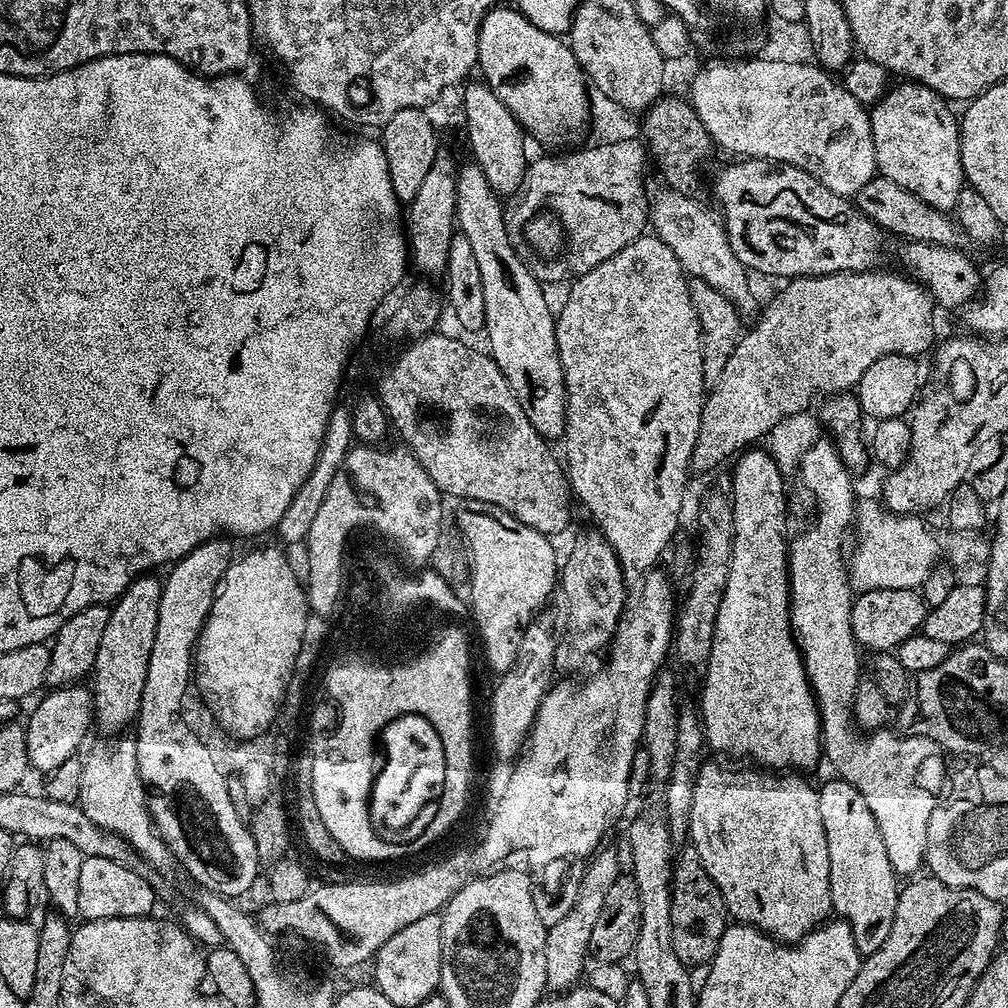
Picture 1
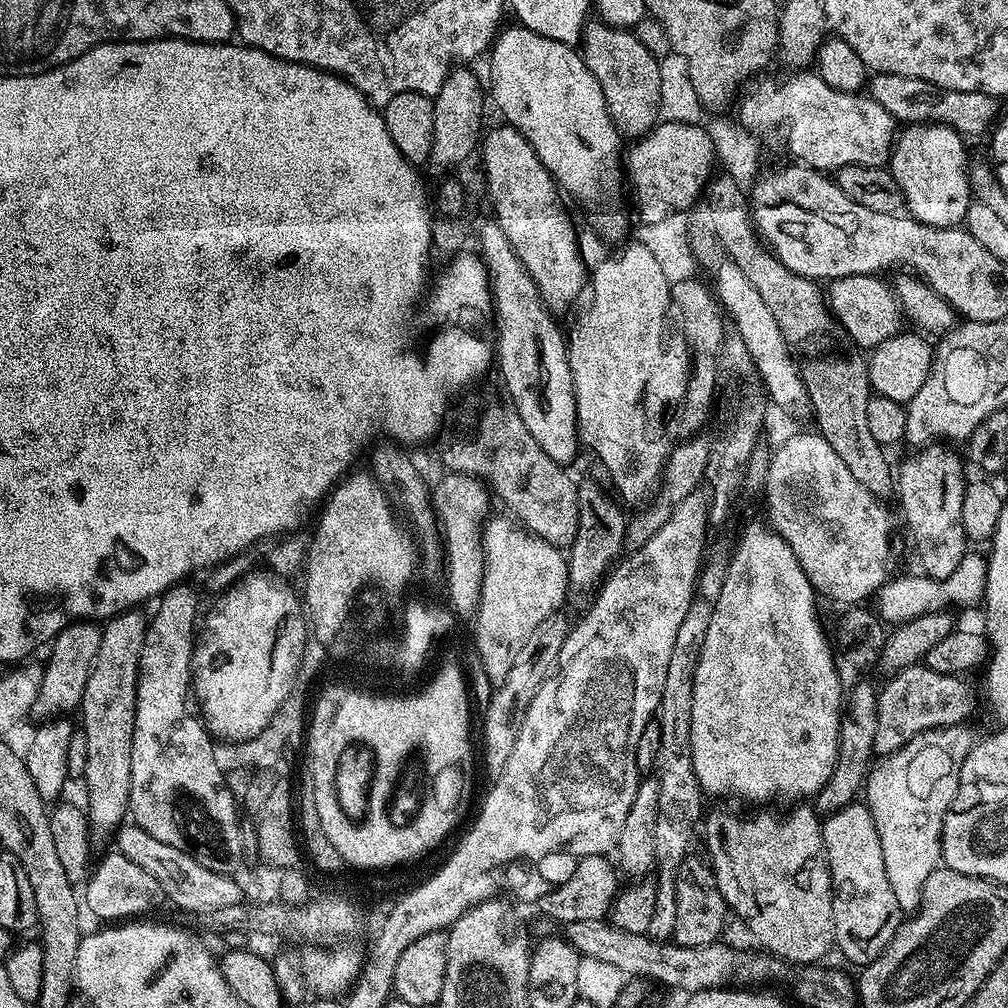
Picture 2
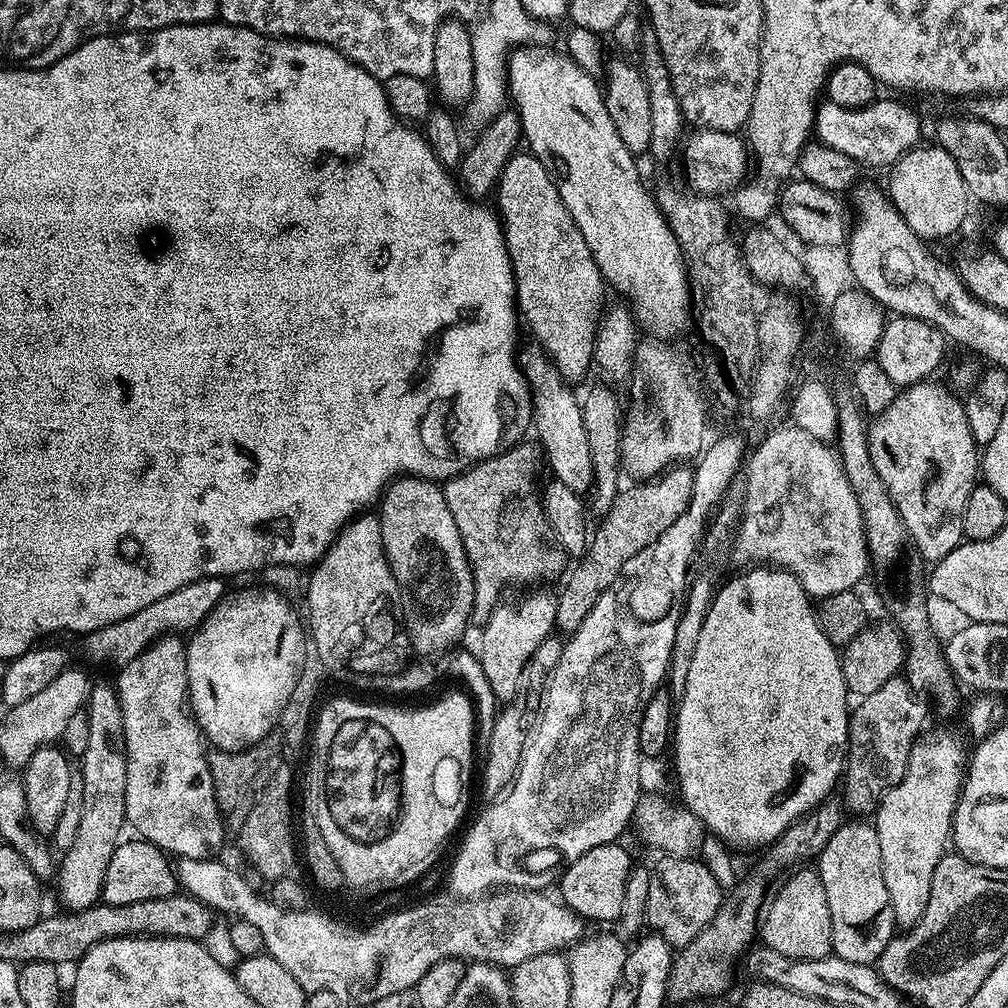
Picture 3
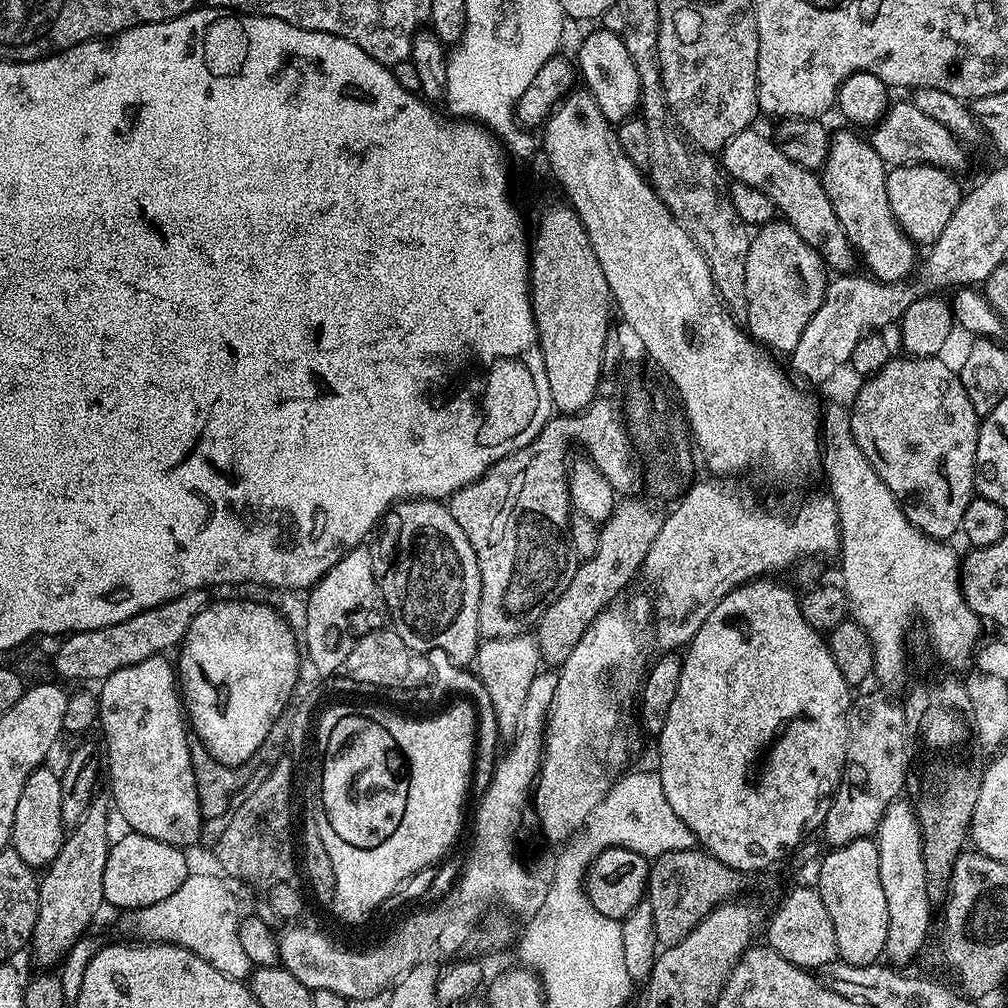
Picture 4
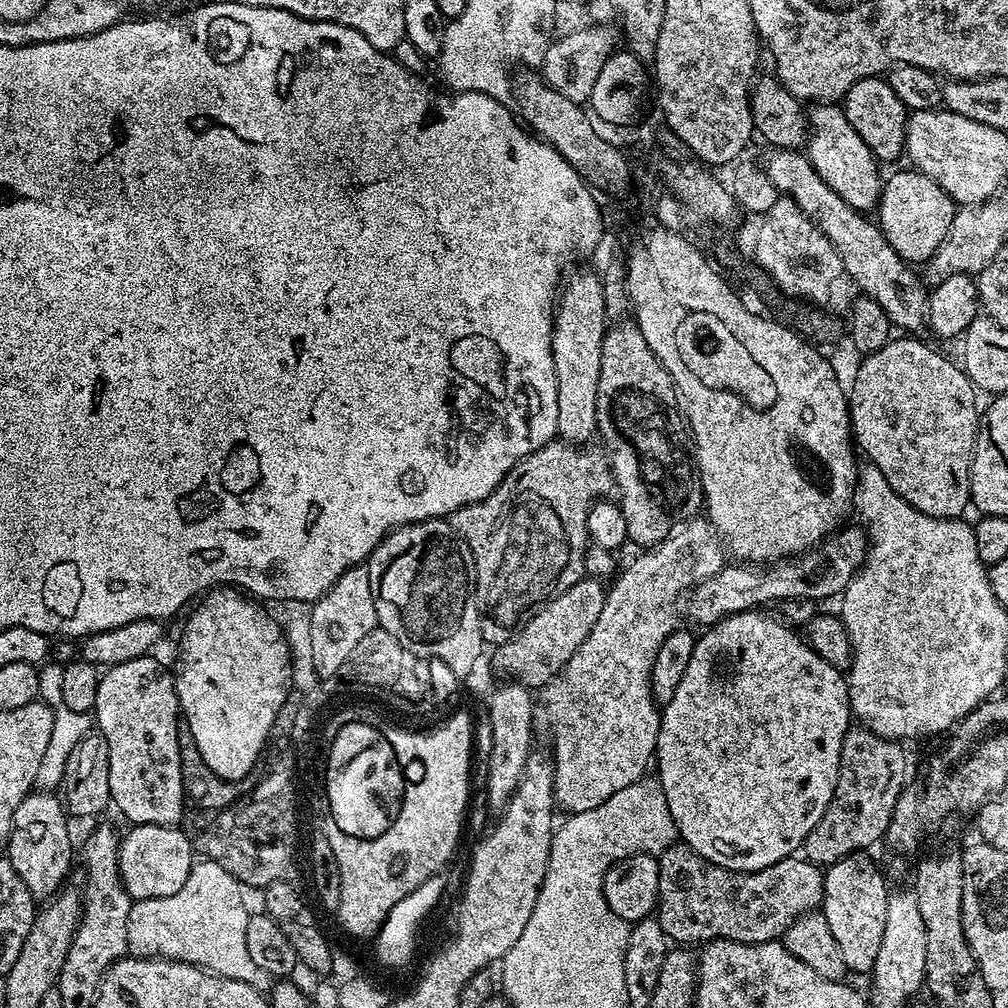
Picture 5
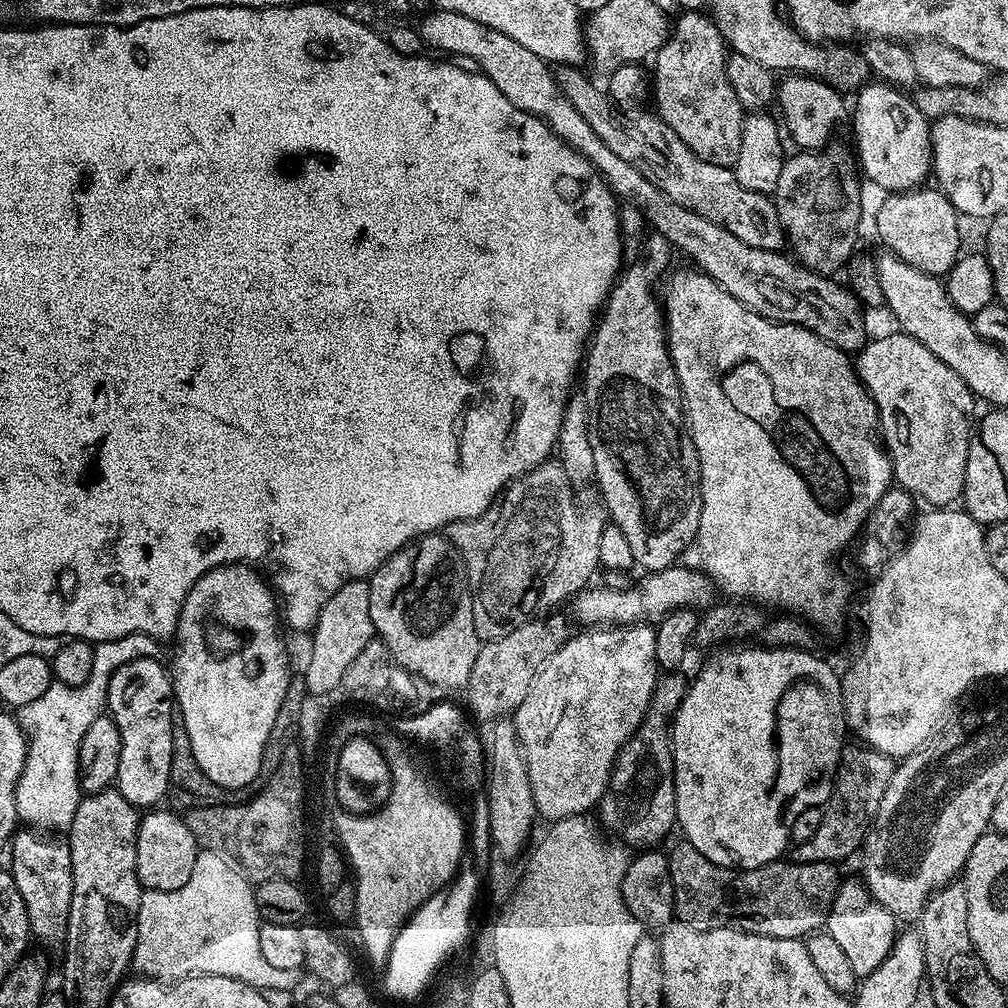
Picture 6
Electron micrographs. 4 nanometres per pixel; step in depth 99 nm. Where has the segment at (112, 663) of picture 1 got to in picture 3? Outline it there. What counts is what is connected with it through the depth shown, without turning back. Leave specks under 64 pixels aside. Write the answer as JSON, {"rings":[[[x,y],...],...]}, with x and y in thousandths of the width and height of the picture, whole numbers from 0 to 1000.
{"rings":[[[110,678],[90,680],[85,699],[89,729],[85,744],[77,754],[77,769],[81,772],[81,815],[77,815],[77,828],[73,839],[63,844],[58,853],[54,878],[60,884],[64,902],[87,901],[100,892],[105,862],[113,843],[121,835],[119,824],[125,821],[125,732],[121,716],[121,700]]]}

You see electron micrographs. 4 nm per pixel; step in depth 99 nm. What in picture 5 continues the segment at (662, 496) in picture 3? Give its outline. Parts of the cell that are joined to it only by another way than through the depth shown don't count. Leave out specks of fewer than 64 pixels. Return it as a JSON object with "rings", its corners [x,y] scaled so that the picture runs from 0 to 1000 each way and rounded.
{"rings":[[[580,573],[552,591],[531,608],[502,638],[489,644],[489,661],[510,671],[513,678],[537,683],[560,663],[588,624],[600,600],[602,584],[590,573]]]}

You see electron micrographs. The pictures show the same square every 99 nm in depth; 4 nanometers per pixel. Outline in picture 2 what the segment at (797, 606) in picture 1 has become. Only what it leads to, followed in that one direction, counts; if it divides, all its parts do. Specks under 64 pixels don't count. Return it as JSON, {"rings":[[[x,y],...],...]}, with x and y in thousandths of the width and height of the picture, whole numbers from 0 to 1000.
{"rings":[[[960,720],[947,722],[924,722],[899,736],[897,742],[870,753],[864,759],[859,775],[859,797],[865,806],[867,819],[871,819],[871,831],[875,835],[875,855],[879,855],[879,871],[883,871],[883,883],[891,891],[894,906],[904,907],[913,899],[915,879],[928,861],[934,860],[933,824],[940,802],[948,791],[952,779],[952,761],[962,748],[966,729]]]}

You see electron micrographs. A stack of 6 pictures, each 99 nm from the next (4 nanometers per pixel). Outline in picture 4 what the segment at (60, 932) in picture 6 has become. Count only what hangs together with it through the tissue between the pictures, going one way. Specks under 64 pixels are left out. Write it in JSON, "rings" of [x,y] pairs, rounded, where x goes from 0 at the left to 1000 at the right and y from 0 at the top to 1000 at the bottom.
{"rings":[[[49,760],[35,762],[22,780],[22,789],[18,792],[18,804],[14,804],[14,819],[10,839],[32,862],[40,863],[51,857],[53,851],[62,843],[65,822],[62,815],[62,780],[61,767]]]}

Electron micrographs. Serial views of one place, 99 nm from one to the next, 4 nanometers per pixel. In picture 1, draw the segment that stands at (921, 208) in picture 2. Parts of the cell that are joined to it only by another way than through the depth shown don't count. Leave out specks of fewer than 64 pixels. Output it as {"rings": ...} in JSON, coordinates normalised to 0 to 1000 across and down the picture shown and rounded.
{"rings":[[[893,81],[893,84],[884,86],[870,103],[864,104],[863,118],[865,120],[865,136],[867,137],[867,149],[869,150],[869,165],[872,174],[883,177],[883,181],[891,181],[891,185],[895,185],[895,188],[903,188],[903,192],[907,192],[911,196],[915,196],[915,200],[919,200],[923,204],[927,204],[933,210],[943,211],[950,200],[950,192],[958,185],[956,178],[956,170],[954,169],[954,157],[952,156],[952,121],[949,112],[944,112],[941,100],[933,95],[927,89],[923,89],[918,83],[910,83],[908,81]]]}

